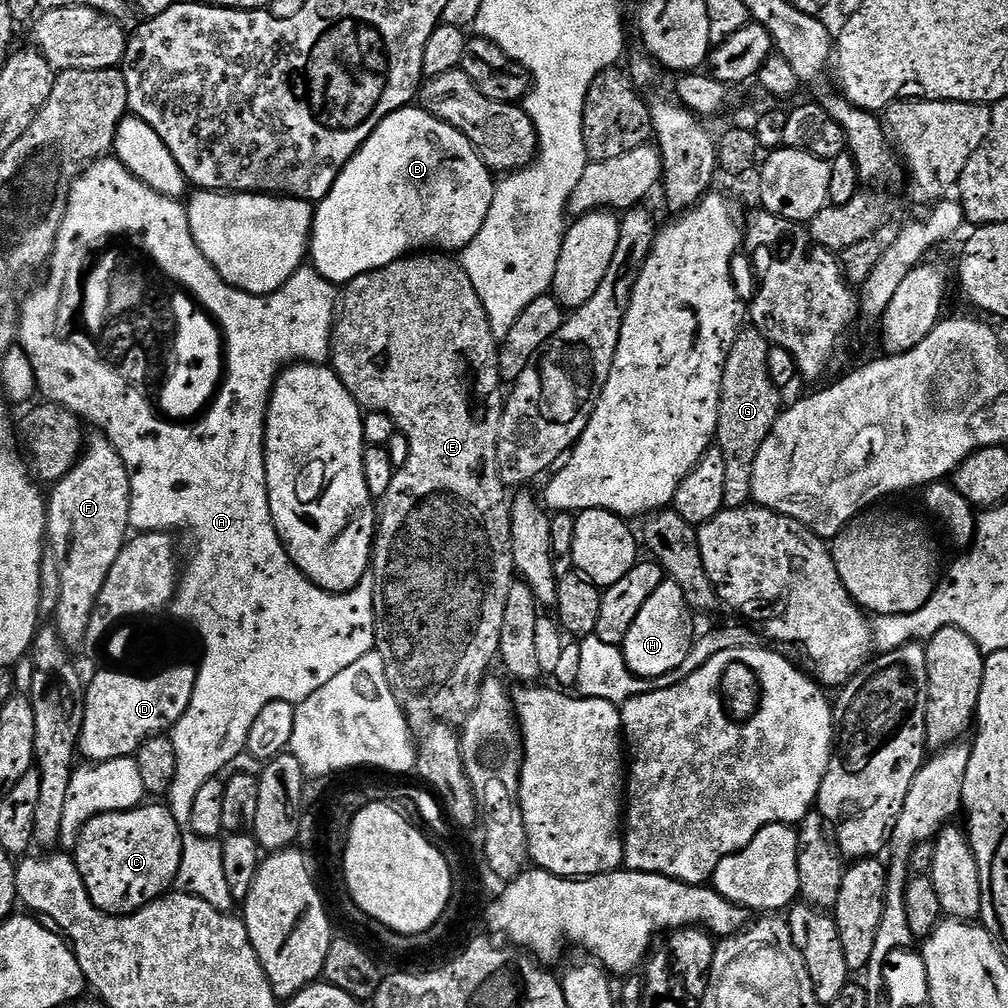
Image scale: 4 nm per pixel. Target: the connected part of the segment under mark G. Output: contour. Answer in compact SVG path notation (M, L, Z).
M741 331L728 350L724 377L720 383L720 409L714 444L725 458L725 494L747 497L759 447L766 441L782 411L780 392L768 373L770 345L763 331Z

